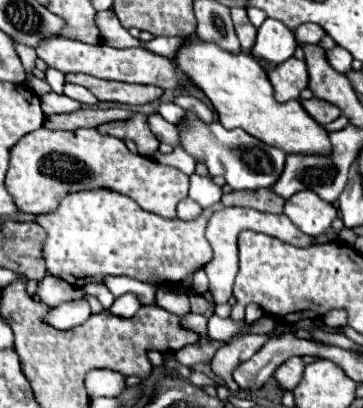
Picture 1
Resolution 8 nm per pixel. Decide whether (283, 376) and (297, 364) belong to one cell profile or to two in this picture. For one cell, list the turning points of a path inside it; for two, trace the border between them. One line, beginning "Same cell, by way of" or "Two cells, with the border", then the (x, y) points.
Same cell, by way of (285, 376)

